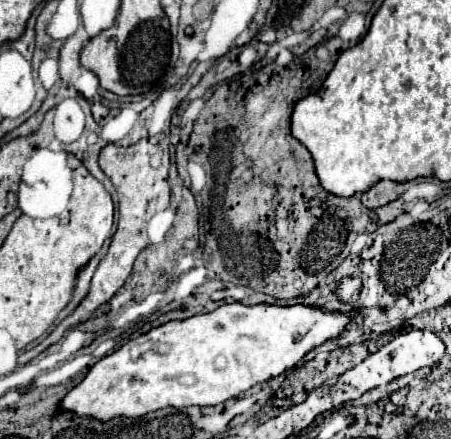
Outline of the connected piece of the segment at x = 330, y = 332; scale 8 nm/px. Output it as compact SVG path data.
M224 303L212 313L194 315L182 321L168 321L150 329L148 333L130 339L114 353L102 357L96 365L90 367L88 375L66 393L58 403L58 413L72 411L76 417L94 417L98 421L110 421L114 417L142 417L150 411L164 407L184 409L190 405L218 405L228 399L238 397L250 387L264 383L272 377L282 375L284 371L296 367L296 363L314 347L340 337L346 327L360 315L358 309L352 311L324 311L316 305L244 305L244 303Z

